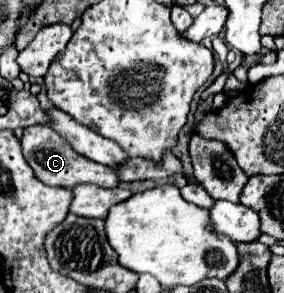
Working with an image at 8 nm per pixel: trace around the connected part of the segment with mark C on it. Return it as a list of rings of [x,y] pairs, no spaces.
[[[50,126],[26,128],[22,136],[22,154],[30,164],[30,168],[34,170],[36,178],[48,186],[62,186],[62,188],[74,188],[78,184],[96,184],[104,188],[120,186],[120,176],[112,168],[92,162],[74,152],[70,144],[66,144],[66,140],[62,140],[62,136],[58,136],[58,132],[54,132]]]

